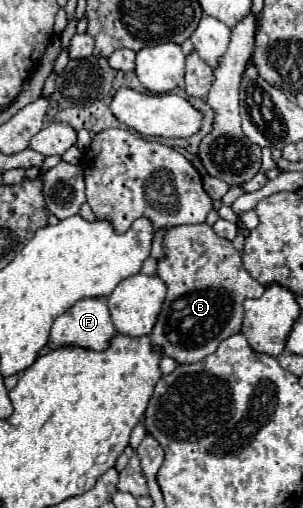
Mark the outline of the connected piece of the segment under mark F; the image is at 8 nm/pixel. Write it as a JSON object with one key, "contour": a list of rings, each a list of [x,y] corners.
{"contour":[[[85,298],[53,322],[47,346],[53,350],[77,346],[101,352],[109,348],[109,340],[113,336],[115,326],[111,322],[105,300]]]}

